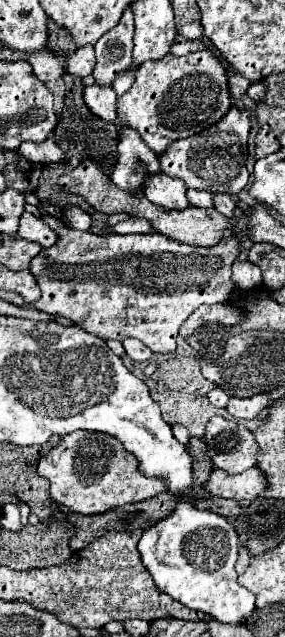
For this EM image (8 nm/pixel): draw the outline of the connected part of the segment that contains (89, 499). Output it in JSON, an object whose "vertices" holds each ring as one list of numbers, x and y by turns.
{"vertices":[[76,431,62,437,60,443,38,461,38,475,50,481,50,497,54,501,84,515,104,513,166,491,164,481,138,473,138,461,118,439,90,431]]}

